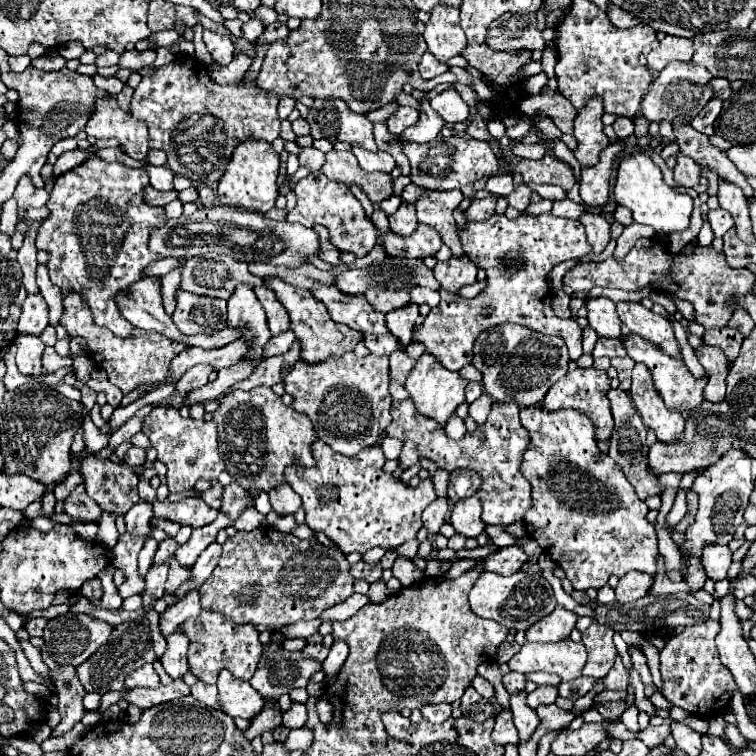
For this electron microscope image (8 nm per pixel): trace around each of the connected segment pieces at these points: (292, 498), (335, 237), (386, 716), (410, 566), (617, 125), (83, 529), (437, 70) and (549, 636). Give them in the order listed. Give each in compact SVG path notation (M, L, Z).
M280 484L280 486L272 488L272 492L268 492L268 496L270 496L272 508L274 508L280 516L294 514L296 508L302 506L300 496L296 496L296 492L294 492L288 484Z
M312 172L310 176L302 178L294 186L294 194L298 198L296 208L286 216L288 222L298 222L306 228L322 224L328 228L328 240L340 252L352 252L356 258L364 258L378 242L380 234L374 222L364 214L362 204L354 198L350 188L342 182L328 180L322 172Z
M384 712L382 722L384 722L388 736L398 738L398 740L402 740L406 736L406 730L410 726L410 718L404 718L400 712Z
M404 556L396 558L396 562L392 566L392 572L400 580L402 586L412 586L412 584L416 584L416 582L420 582L424 578L424 572L412 560L408 560Z
M618 118L614 124L612 124L614 132L618 134L618 138L628 138L634 134L634 124L630 118Z
M76 524L74 530L76 530L76 534L80 538L84 538L87 541L95 541L96 534L98 534L98 524Z
M426 52L426 54L422 56L420 64L418 64L418 70L420 70L420 76L422 76L424 80L430 80L430 78L434 78L434 76L438 76L438 74L446 72L446 70L448 70L448 66L446 66L446 64L442 64L440 60L436 60L430 52Z
M562 606L526 630L528 642L560 642L570 636L578 616Z

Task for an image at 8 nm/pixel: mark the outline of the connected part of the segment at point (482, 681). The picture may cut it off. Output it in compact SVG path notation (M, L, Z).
M476 676L476 680L472 682L472 686L474 686L474 690L476 690L482 698L492 698L492 696L494 696L494 686L492 686L486 678L482 678L482 676Z

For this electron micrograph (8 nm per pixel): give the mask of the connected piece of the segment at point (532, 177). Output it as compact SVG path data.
M546 154L542 160L522 160L518 174L522 174L526 184L556 184L564 190L570 190L576 182L570 166L554 154Z

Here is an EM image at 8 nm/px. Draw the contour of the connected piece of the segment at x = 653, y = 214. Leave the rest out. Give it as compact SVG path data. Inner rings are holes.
M644 150L626 154L620 160L616 184L614 184L614 198L620 206L626 206L628 210L632 210L634 220L638 224L652 226L660 234L680 232L680 230L686 230L690 224L692 198L684 192L676 192L674 188L670 188L662 178L662 170L654 164L652 156Z

